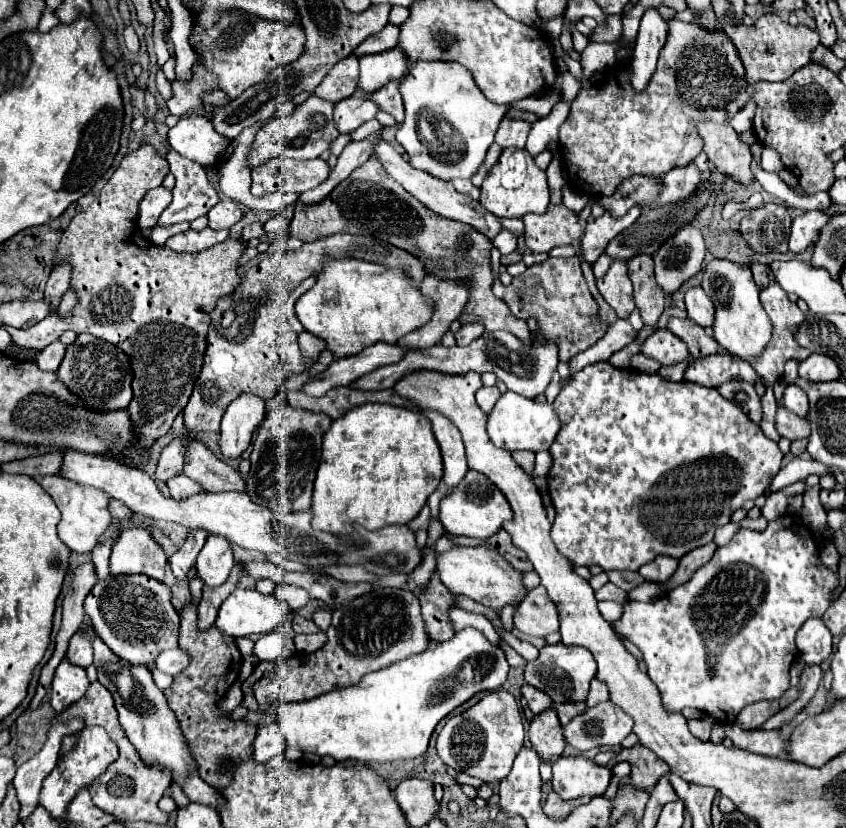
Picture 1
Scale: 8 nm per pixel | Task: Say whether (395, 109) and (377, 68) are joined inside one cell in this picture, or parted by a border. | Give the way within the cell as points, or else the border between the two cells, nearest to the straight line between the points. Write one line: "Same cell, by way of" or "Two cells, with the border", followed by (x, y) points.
Two cells, with the border (366, 96), (367, 94), (372, 94), (375, 93), (377, 90), (383, 89), (383, 86), (386, 86), (389, 82), (392, 82), (393, 80), (402, 79)

